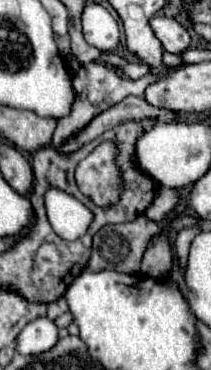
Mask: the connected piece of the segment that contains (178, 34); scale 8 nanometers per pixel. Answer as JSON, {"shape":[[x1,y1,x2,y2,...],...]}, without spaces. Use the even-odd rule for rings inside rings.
{"shape":[[152,17,150,27,152,27,156,39,162,43,164,51,184,53,190,47,190,35,176,19]]}

